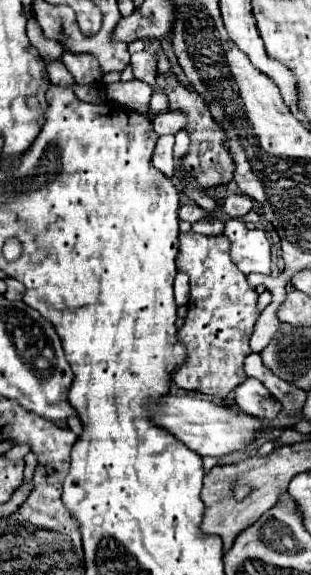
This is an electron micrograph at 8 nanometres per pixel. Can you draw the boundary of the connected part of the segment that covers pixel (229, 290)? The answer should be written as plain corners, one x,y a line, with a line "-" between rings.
180,234
176,262
178,270
190,276
190,302
186,322
178,332
180,340
188,346
188,358
172,374
172,380
186,392
224,398
246,380
244,358
252,352
248,342
260,316
256,308
258,292
250,288
246,276
230,262
230,244
224,236

